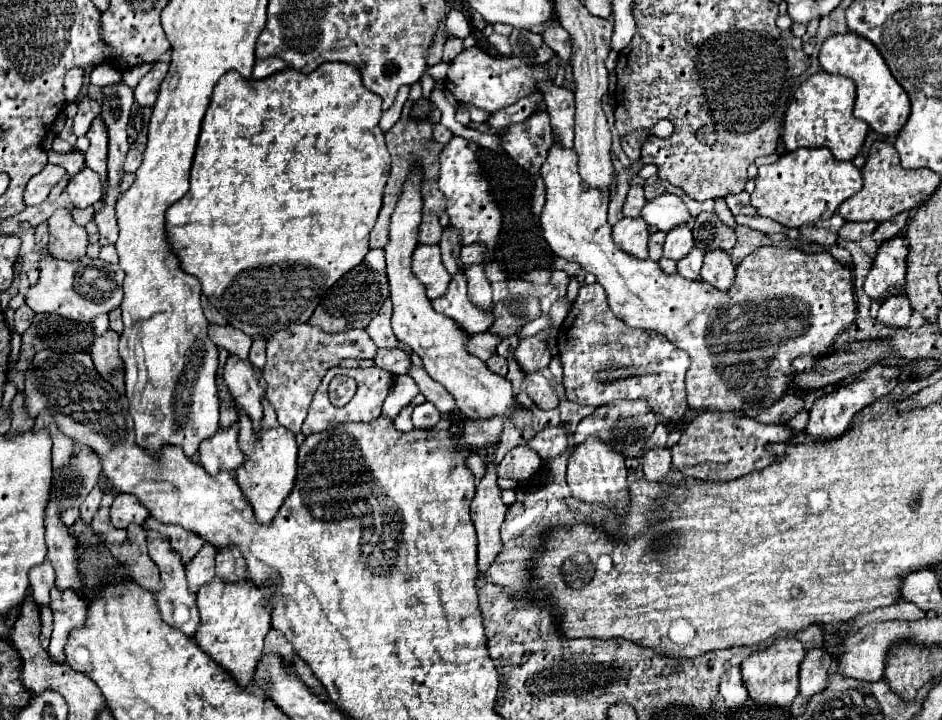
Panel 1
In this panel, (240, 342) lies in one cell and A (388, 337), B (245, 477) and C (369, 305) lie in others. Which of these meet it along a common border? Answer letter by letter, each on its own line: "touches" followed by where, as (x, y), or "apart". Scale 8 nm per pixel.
A: apart
B: apart
C: apart

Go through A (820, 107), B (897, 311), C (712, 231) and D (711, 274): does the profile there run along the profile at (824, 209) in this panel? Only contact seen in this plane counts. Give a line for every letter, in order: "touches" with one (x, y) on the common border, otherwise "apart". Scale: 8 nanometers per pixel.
A: touches (820, 147)
B: apart
C: apart
D: apart

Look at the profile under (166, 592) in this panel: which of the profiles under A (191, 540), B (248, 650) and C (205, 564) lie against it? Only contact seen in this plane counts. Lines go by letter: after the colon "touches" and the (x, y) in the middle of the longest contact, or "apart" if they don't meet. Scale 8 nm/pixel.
A: touches (169, 544)
B: touches (198, 614)
C: touches (187, 581)

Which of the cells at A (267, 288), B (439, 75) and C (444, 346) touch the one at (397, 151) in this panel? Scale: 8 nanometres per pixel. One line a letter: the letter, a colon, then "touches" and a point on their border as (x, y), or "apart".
A: touches (383, 188)
B: apart
C: touches (401, 194)

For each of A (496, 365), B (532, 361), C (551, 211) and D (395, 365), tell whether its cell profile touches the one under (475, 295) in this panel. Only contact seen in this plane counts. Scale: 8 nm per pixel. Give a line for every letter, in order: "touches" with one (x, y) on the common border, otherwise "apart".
A: apart
B: apart
C: apart
D: apart

